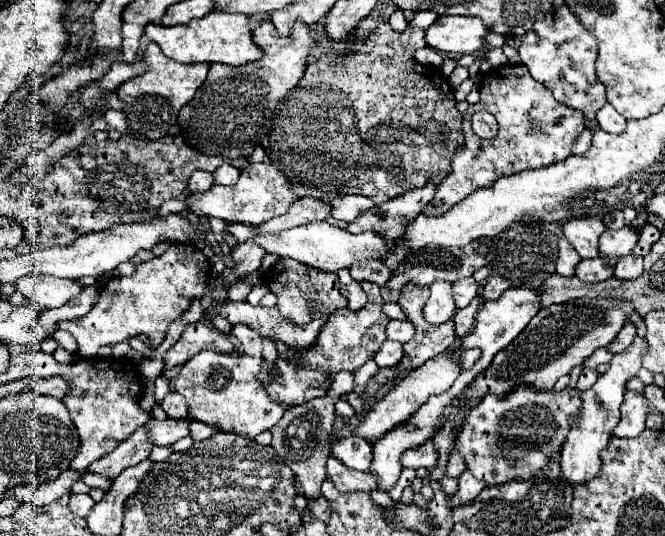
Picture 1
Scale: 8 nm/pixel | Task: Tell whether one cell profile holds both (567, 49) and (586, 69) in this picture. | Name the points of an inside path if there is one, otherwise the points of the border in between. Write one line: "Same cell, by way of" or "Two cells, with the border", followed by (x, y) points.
Same cell, by way of (579, 64)

